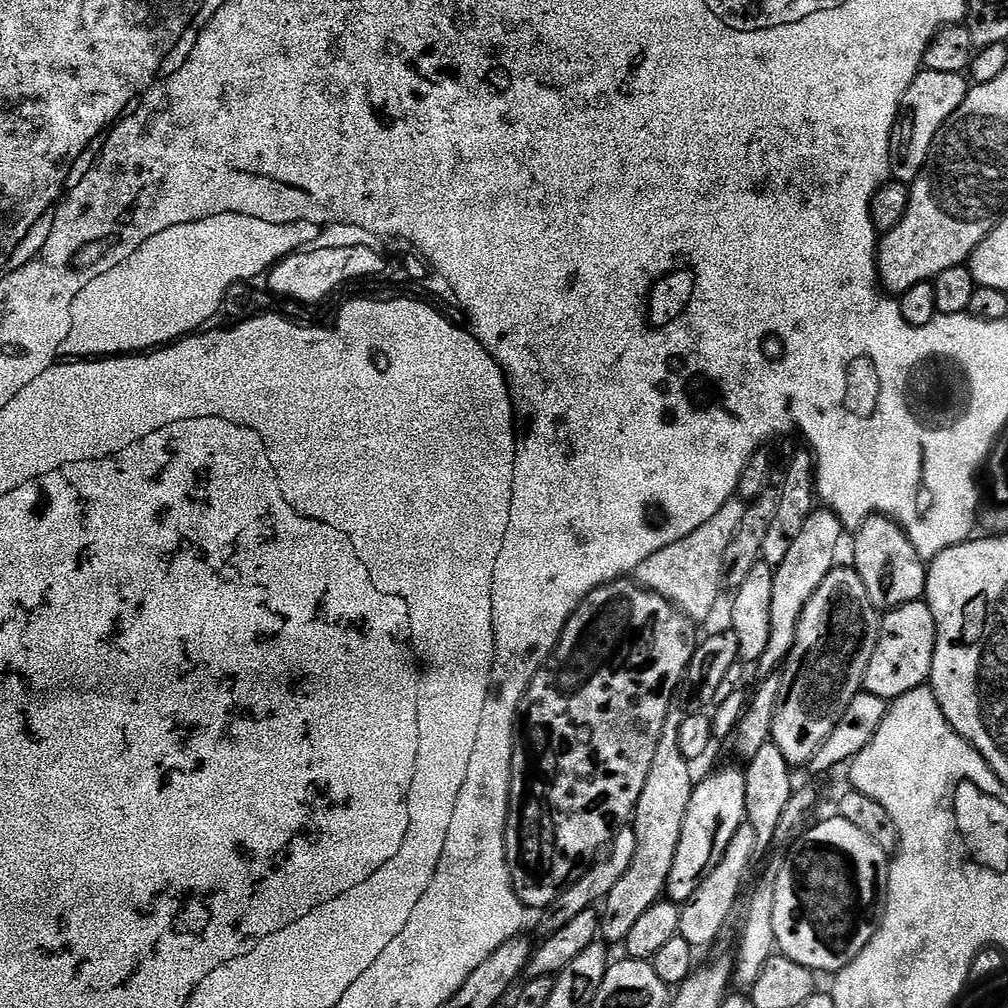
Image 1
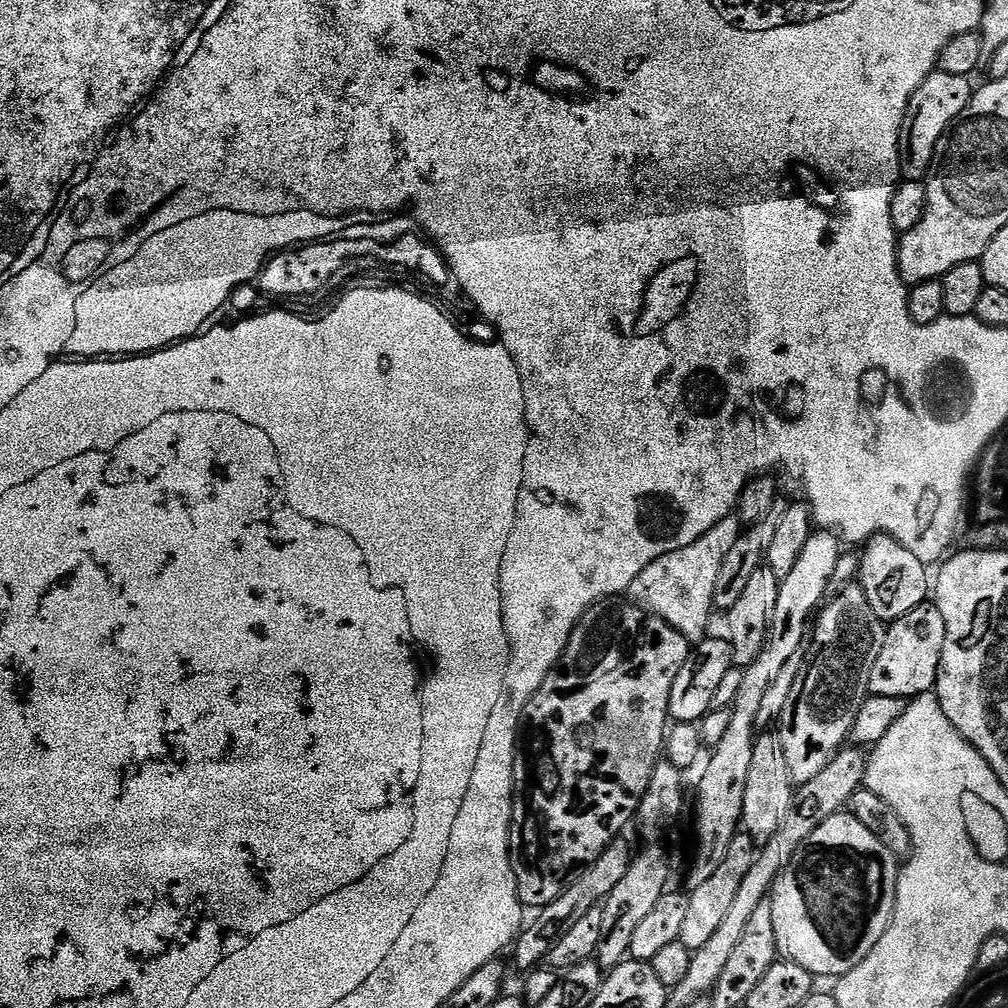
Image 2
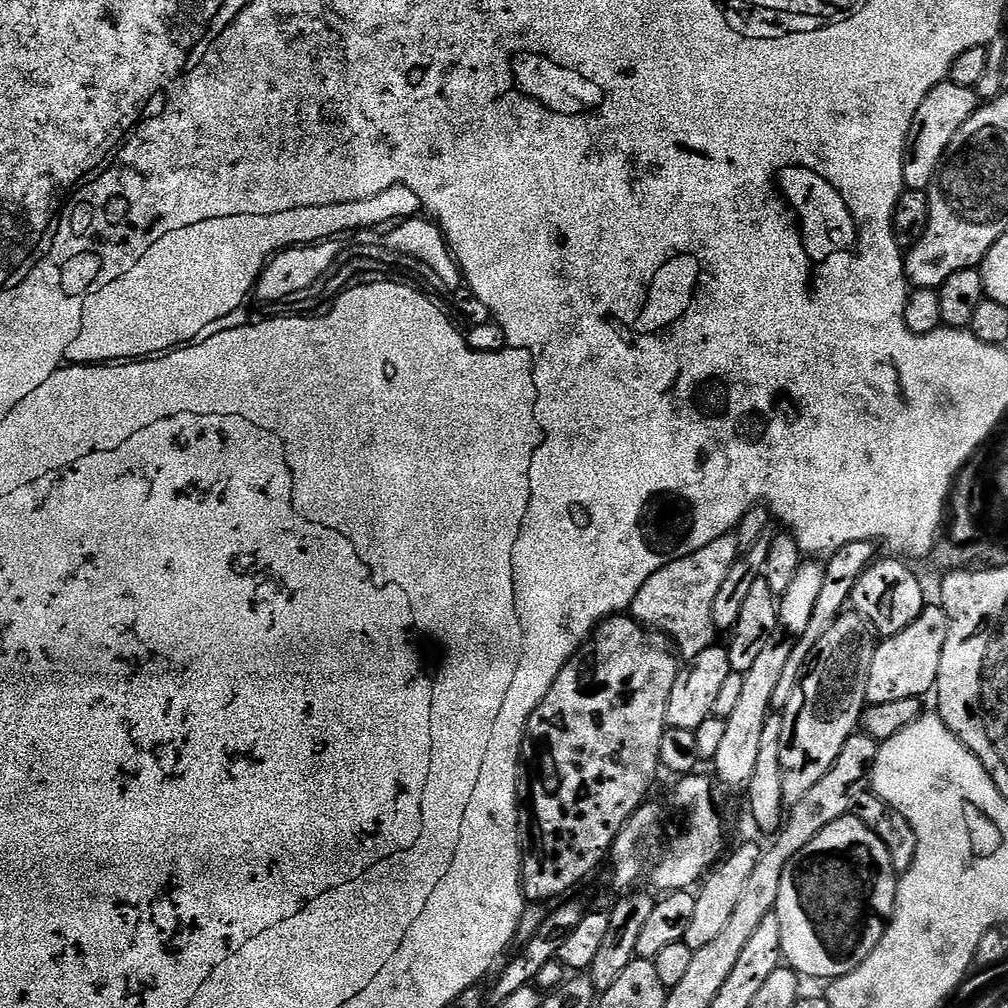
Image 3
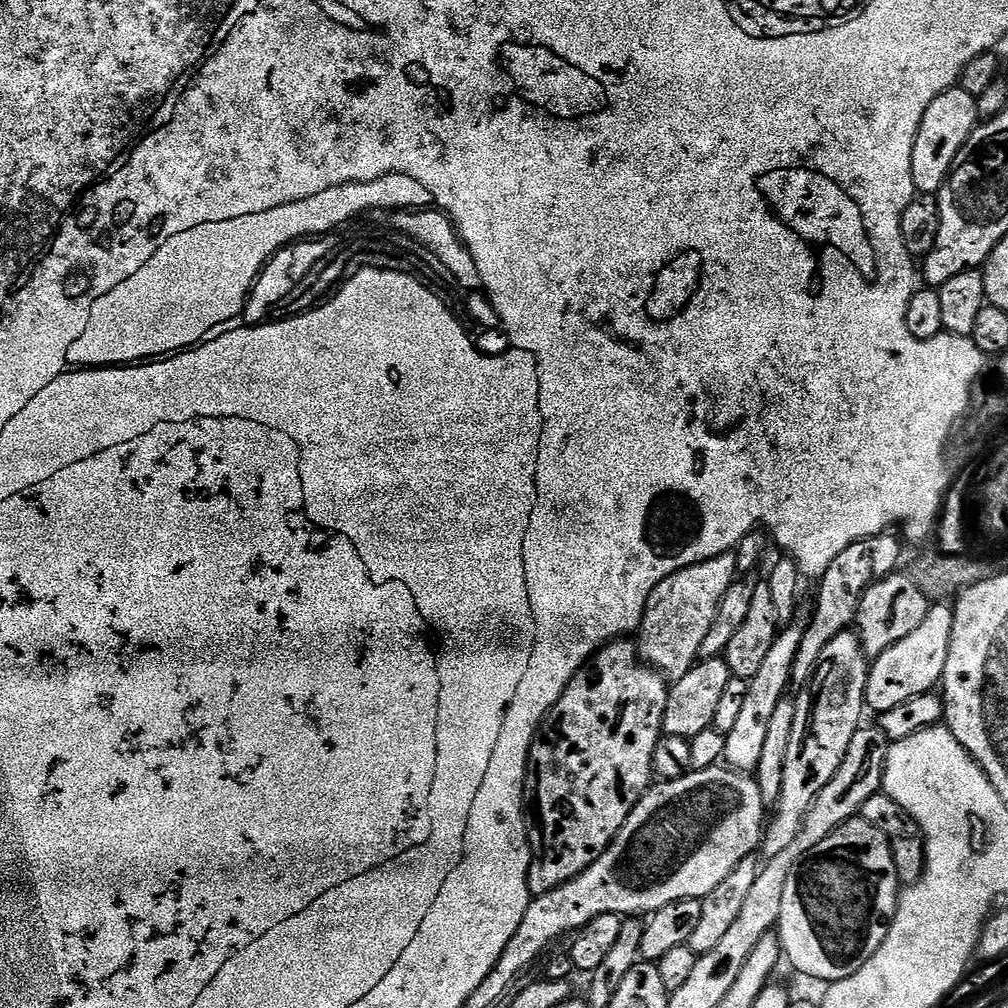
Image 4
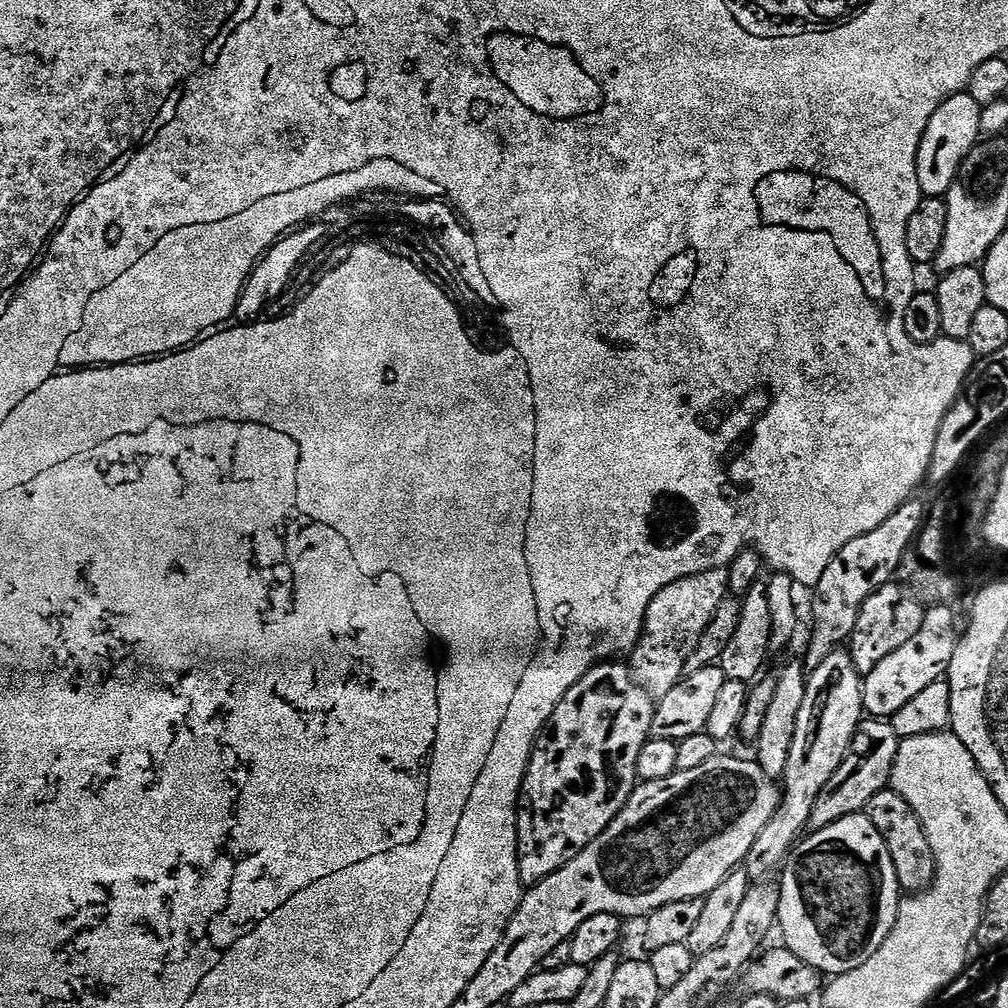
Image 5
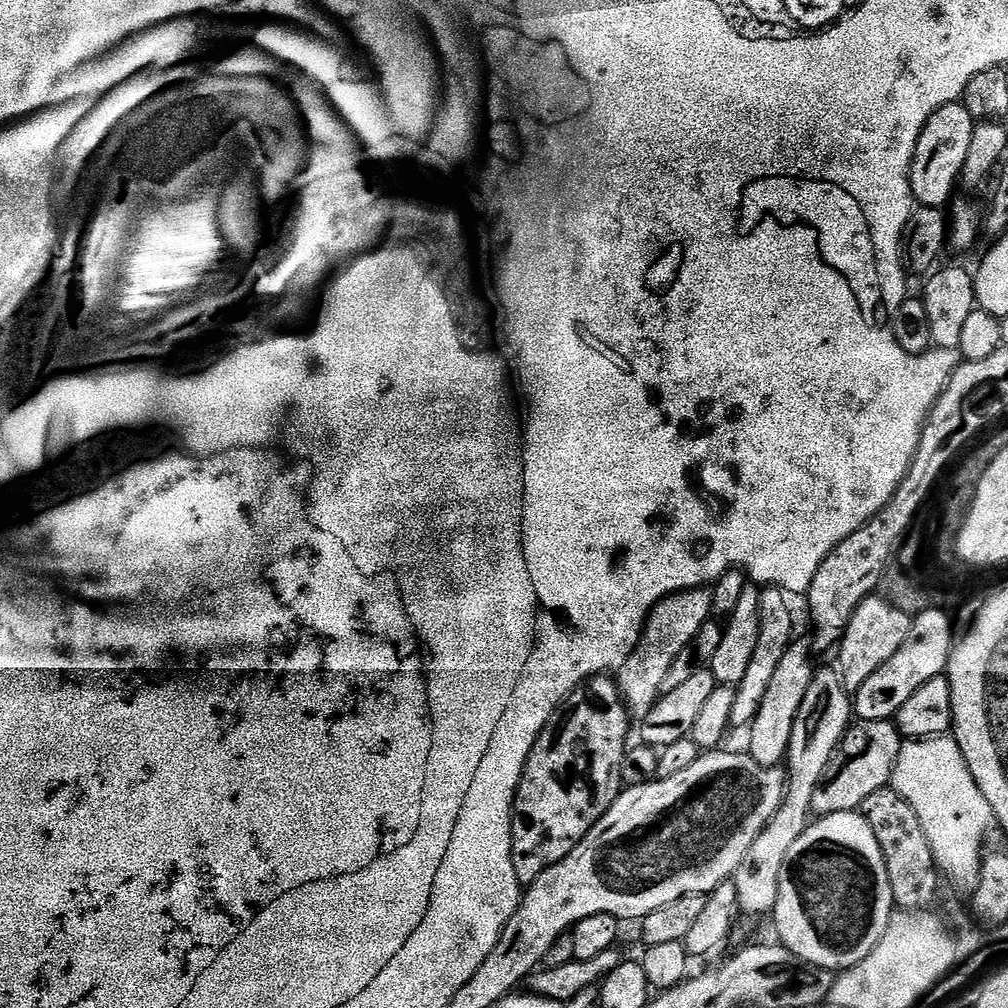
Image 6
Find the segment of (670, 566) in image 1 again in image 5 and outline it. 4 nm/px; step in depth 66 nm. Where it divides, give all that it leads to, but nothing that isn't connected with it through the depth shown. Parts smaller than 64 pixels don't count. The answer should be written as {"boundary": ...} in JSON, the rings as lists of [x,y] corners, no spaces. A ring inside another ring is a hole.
{"boundary":[[[715,568],[666,586],[654,598],[654,602],[650,602],[644,619],[644,631],[630,653],[630,671],[633,680],[653,701],[658,702],[670,694],[670,690],[674,690],[676,683],[685,675],[692,651],[699,649],[706,628],[723,600],[729,597],[728,584],[727,569]]]}

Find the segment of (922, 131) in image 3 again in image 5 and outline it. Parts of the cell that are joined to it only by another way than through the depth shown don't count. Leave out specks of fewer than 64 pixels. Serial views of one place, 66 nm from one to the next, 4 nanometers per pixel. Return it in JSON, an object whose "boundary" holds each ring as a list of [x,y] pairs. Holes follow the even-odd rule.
{"boundary":[[[967,91],[956,92],[942,106],[938,106],[920,139],[916,163],[914,165],[914,184],[925,197],[947,197],[954,178],[960,172],[964,160],[981,139],[979,120],[982,106],[974,102]]]}

